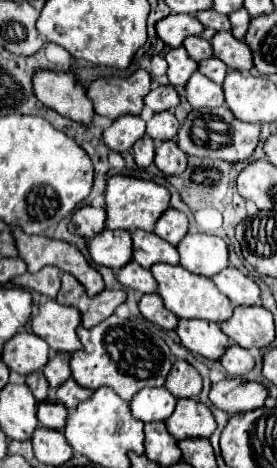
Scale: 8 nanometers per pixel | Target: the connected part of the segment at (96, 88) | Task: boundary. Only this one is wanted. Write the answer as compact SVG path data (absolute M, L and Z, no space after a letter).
M136 70L128 78L98 78L88 86L88 98L96 114L118 118L122 114L140 114L142 98L150 90L150 74Z

